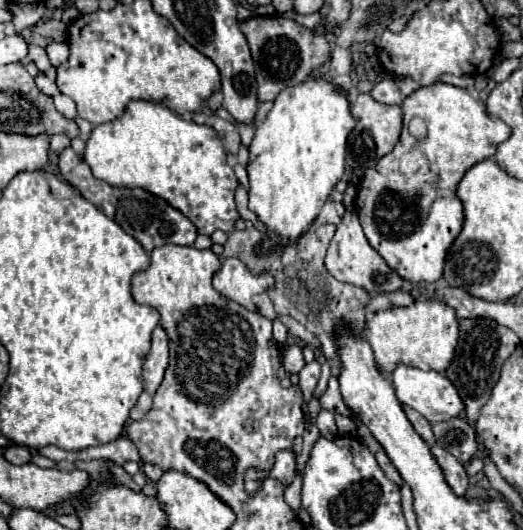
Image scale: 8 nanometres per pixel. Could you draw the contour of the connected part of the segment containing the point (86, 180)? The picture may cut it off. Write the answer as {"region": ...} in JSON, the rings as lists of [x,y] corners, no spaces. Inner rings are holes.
{"region":[[[66,148],[60,154],[60,172],[62,176],[80,190],[80,194],[90,200],[98,210],[102,210],[108,218],[112,218],[114,222],[118,222],[122,226],[122,230],[126,230],[126,234],[132,234],[146,252],[152,252],[156,246],[164,246],[164,244],[180,244],[180,246],[192,246],[196,240],[196,226],[178,210],[174,210],[170,204],[166,204],[162,198],[140,190],[140,188],[116,188],[110,186],[104,180],[98,180],[92,176],[90,168],[86,166],[86,162],[80,162],[76,152],[72,148]]]}

